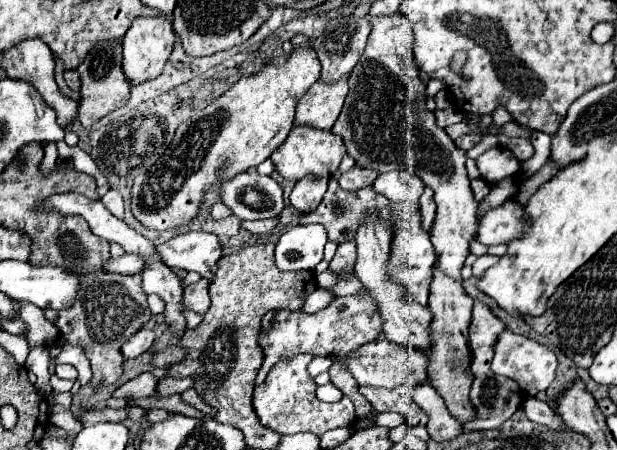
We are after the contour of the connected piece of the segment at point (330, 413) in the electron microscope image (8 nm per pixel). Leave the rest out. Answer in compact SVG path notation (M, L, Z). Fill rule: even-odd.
M299 354L291 360L283 360L271 368L265 382L259 384L253 392L253 410L259 422L279 434L297 434L297 432L311 432L311 434L325 434L327 430L351 426L355 422L355 412L351 400L343 398L335 404L323 404L315 396L317 384L307 372L307 364L313 356Z

